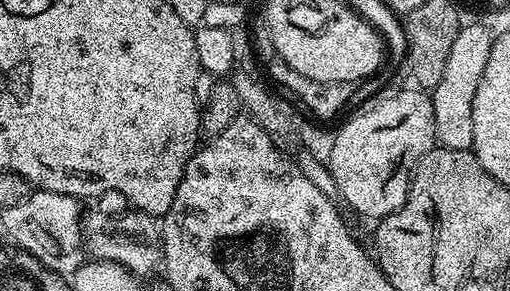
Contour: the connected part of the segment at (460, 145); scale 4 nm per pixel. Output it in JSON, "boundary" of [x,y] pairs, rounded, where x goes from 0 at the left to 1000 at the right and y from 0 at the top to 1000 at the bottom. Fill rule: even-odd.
{"boundary":[[[906,86],[892,124],[892,155],[884,162],[884,192],[876,192],[876,234],[869,244],[869,275],[845,316],[857,488],[878,515],[925,515],[927,443],[924,440],[924,371],[931,357],[931,302],[955,234],[955,192],[963,192],[969,120],[959,117],[951,89]]]}

